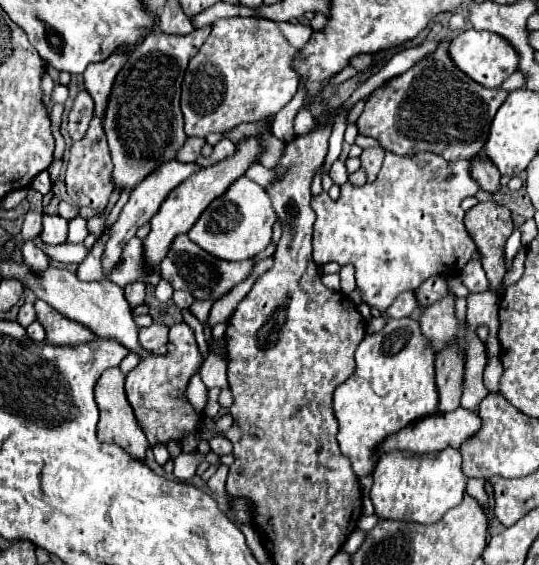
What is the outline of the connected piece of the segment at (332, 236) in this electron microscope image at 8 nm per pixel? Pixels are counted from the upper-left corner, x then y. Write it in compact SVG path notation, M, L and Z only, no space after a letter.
M390 152L390 158L384 160L373 183L353 186L348 182L348 186L342 186L338 200L329 196L313 196L311 207L316 212L316 222L312 258L318 266L328 262L338 262L340 266L352 264L362 302L384 312L400 292L418 288L434 274L458 274L474 256L476 246L462 224L464 210L460 208L460 202L474 196L476 188L478 184L468 172L468 160L446 162L442 156L432 152L420 152L414 156L396 156Z

